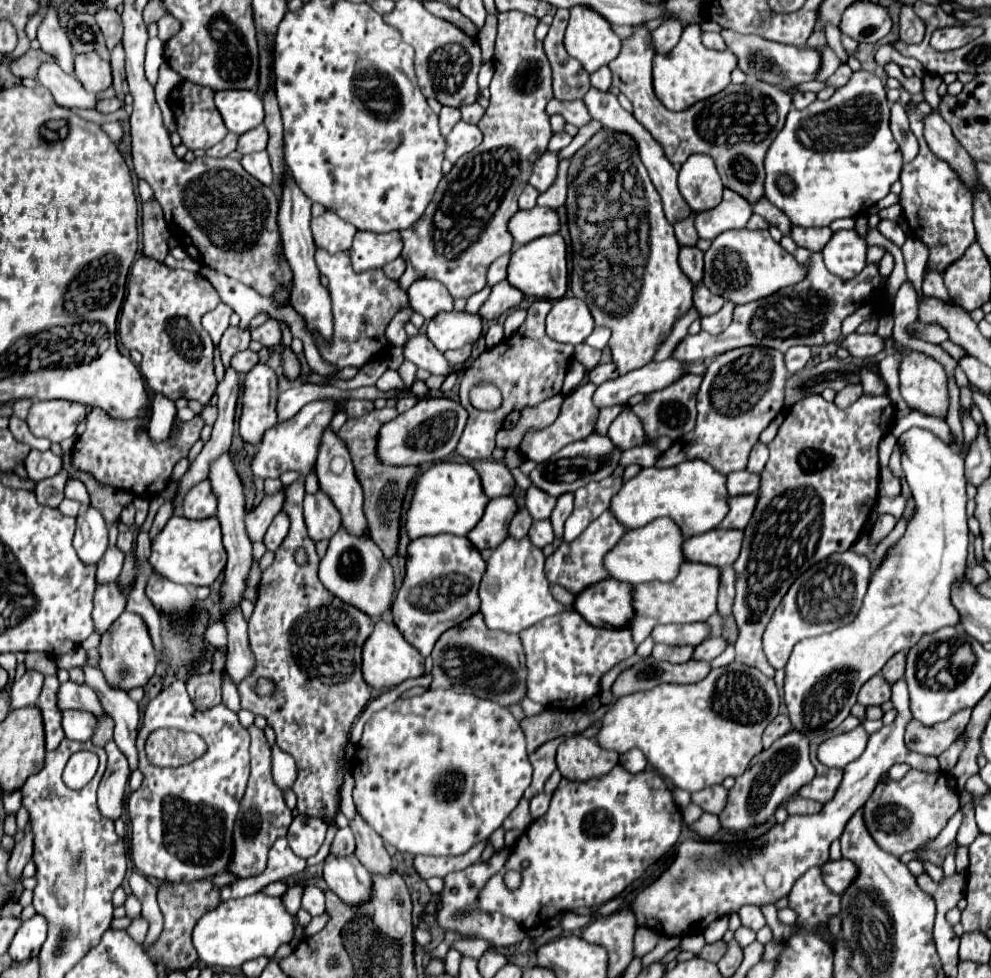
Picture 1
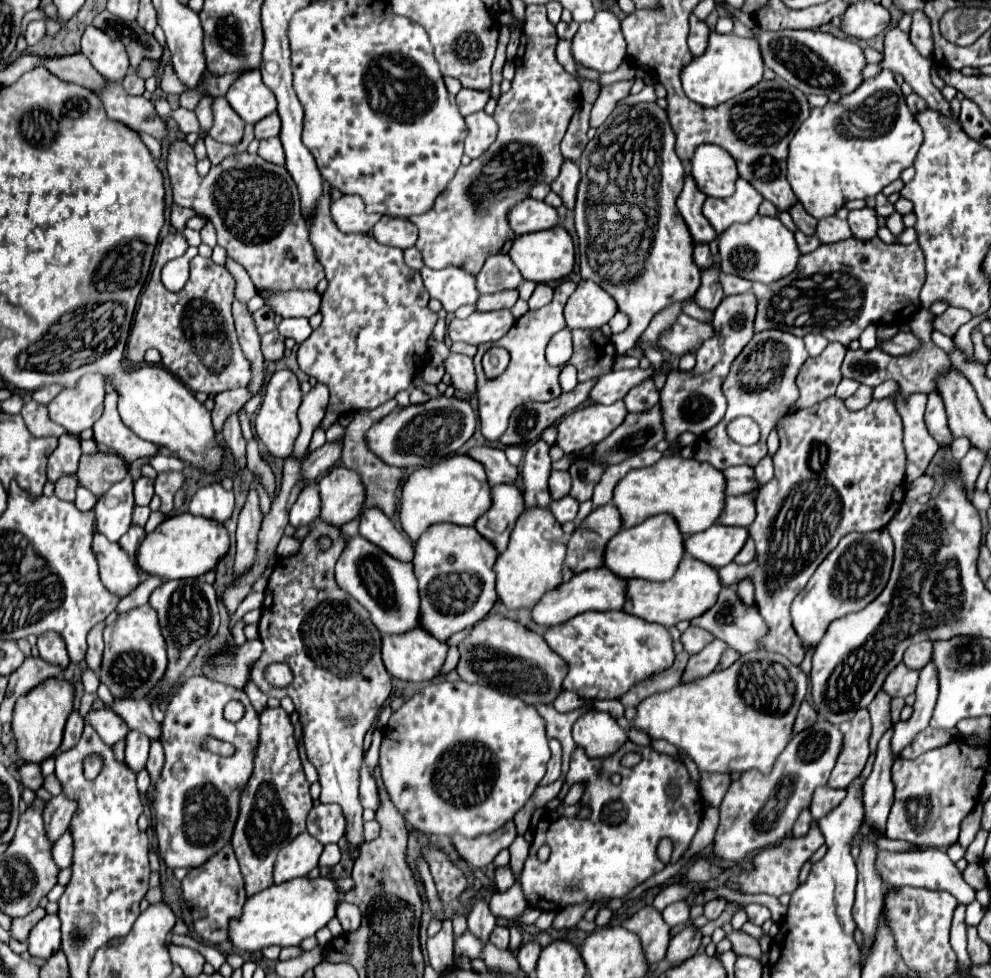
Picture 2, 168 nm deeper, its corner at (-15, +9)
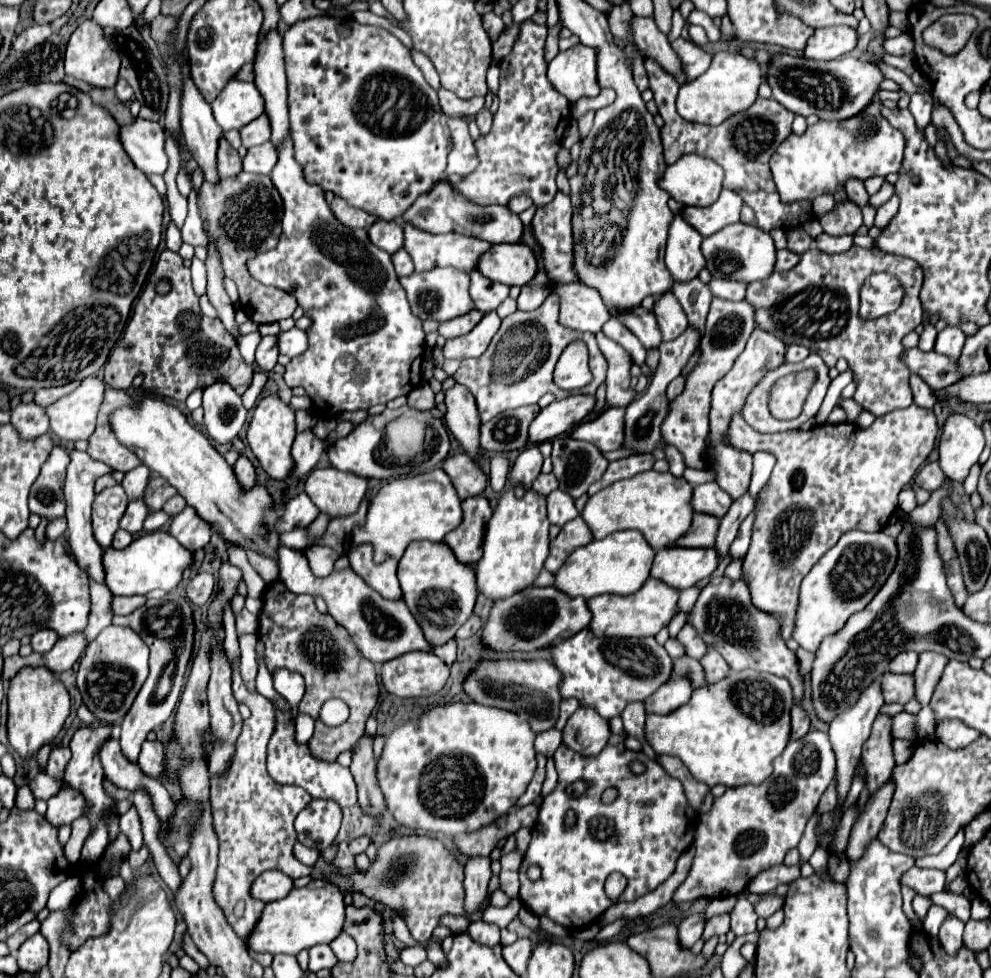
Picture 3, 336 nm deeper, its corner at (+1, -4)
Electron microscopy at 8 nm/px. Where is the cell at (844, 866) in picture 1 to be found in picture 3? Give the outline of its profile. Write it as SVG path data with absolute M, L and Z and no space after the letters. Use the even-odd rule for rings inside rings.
M912 867L912 869L908 869L908 873L904 873L904 877L900 877L900 883L914 889L918 895L930 897L934 893L944 891L946 875L944 875L944 871L938 871L938 869Z

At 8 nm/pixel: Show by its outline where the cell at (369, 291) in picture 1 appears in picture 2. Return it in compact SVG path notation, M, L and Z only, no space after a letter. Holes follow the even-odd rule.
M324 180L322 196L318 198L314 212L308 220L310 244L314 246L314 254L324 266L328 280L328 288L322 294L320 306L324 320L318 330L314 330L312 336L304 340L298 348L300 370L308 376L314 376L322 384L328 384L330 390L330 404L322 420L324 430L334 424L340 414L378 408L380 404L392 400L400 390L408 390L412 386L412 380L422 372L428 362L428 338L438 320L438 314L428 308L430 296L422 284L420 272L404 264L402 250L378 244L376 238L368 234L342 234L330 216L330 206L330 184Z

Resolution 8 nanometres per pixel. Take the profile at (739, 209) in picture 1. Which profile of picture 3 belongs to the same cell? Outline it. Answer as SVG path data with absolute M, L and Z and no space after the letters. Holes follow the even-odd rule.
M722 189L714 205L686 207L682 215L684 215L684 221L690 223L702 237L710 237L720 229L724 229L726 225L740 221L740 209L742 209L740 195L730 189Z

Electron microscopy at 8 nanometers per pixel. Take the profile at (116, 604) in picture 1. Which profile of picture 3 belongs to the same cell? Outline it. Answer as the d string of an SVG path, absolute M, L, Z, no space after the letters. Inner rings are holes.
M70 451L70 465L68 465L68 477L64 485L64 497L66 497L66 519L68 519L68 547L80 565L88 573L92 581L100 581L104 585L104 567L102 567L102 547L96 545L96 539L92 535L92 525L90 525L90 511L92 511L92 501L94 501L94 481L100 475L111 474L114 469L94 461L88 453L80 451Z

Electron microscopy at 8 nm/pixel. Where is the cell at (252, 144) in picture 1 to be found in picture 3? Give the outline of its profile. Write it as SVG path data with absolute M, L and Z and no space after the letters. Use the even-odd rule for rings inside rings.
M260 115L256 121L248 123L244 129L240 129L242 135L242 145L246 149L254 147L254 145L262 145L270 139L270 125L268 125L268 117Z

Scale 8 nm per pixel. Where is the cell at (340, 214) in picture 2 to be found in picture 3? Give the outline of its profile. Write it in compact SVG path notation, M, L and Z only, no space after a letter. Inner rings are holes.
M336 197L336 199L332 201L330 209L332 209L334 217L336 217L344 227L348 227L348 229L368 229L368 227L376 221L374 215L370 215L370 213L366 213L366 211L362 211L362 209L350 207L350 205L348 205L346 201L342 201L340 197Z

